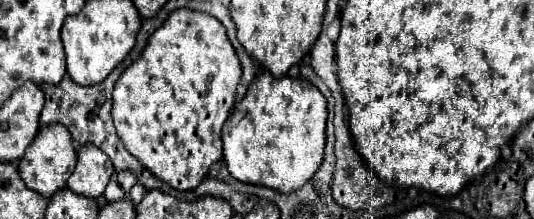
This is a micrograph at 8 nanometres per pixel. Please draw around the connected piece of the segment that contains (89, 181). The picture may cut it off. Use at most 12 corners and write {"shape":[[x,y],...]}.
{"shape":[[88,143],[68,187],[100,197],[114,173],[112,159]]}

